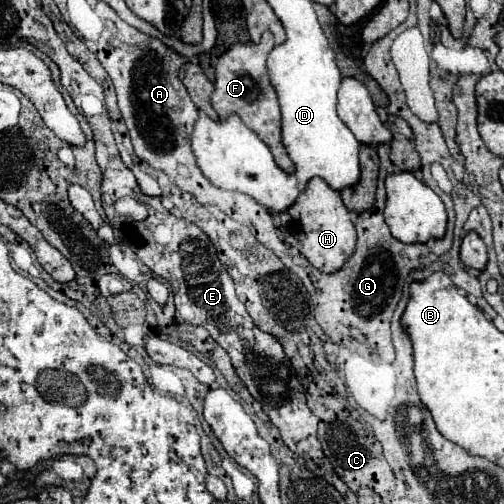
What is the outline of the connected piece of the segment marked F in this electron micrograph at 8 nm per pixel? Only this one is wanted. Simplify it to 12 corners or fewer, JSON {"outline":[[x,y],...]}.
{"outline":[[271,33],[237,43],[215,67],[211,105],[219,119],[239,115],[295,167],[281,141],[281,115],[267,77]]}

